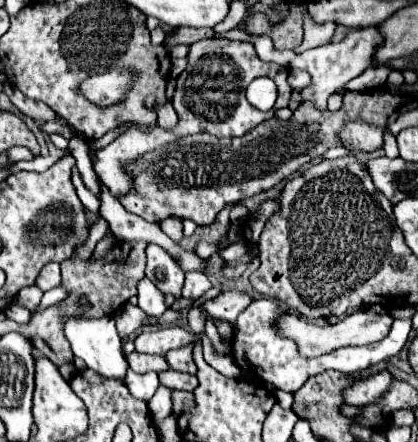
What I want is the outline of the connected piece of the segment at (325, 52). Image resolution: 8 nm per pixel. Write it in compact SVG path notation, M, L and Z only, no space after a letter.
M368 26L368 28L352 30L338 44L318 46L318 48L306 50L302 54L294 54L290 50L284 50L284 52L274 50L272 48L272 38L268 38L268 36L246 36L246 40L250 40L254 44L258 56L264 62L276 62L276 64L284 64L284 66L294 66L294 68L306 70L312 76L312 84L302 92L302 100L314 102L314 106L318 106L320 110L326 110L326 100L328 100L330 94L342 90L348 80L360 76L368 66L374 64L374 52L378 50L380 42L384 42L378 26Z

